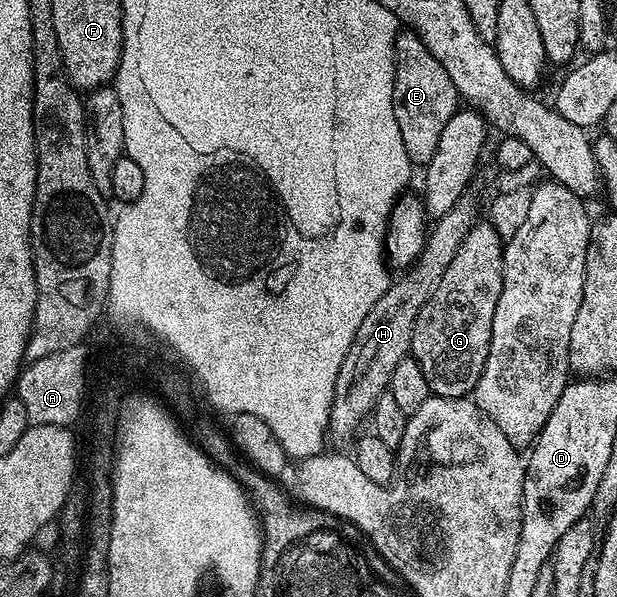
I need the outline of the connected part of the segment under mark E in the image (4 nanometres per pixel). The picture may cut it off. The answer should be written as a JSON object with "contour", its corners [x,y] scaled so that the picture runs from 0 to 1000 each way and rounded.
{"contour":[[[665,52],[648,54],[640,69],[640,131],[637,132],[637,193],[643,193],[643,213],[650,213],[650,240],[656,240],[656,260],[663,260],[668,278],[689,280],[702,266],[702,253],[708,253],[708,240],[715,233],[715,219],[721,219],[721,206],[737,184],[746,181],[747,164],[741,146],[734,146],[734,132],[708,99],[702,99],[702,85],[689,79],[689,72],[676,57]]]}

